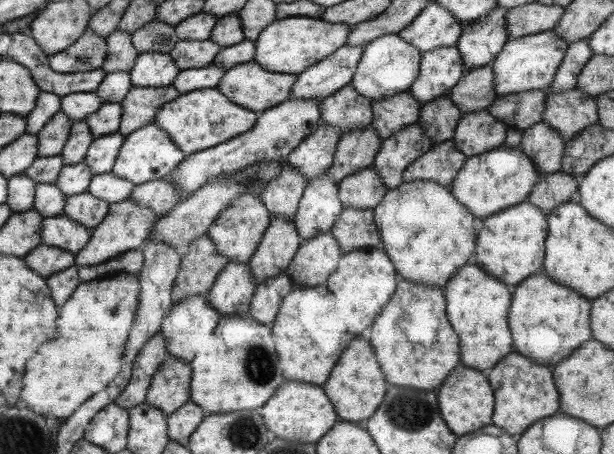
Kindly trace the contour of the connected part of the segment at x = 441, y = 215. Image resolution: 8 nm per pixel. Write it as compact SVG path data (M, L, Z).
M401 181L394 189L387 189L383 199L372 209L373 220L382 243L381 250L387 255L398 279L419 285L437 286L443 290L451 275L472 261L476 234L473 215L451 195L448 188L433 181Z

